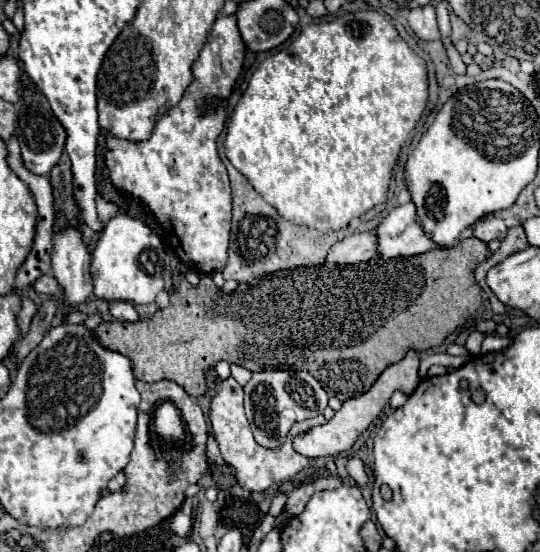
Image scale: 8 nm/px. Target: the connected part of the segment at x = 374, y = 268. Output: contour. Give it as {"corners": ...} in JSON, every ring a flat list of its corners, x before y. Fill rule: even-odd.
{"corners":[[464,238,458,242,458,246,452,246,452,248,436,248,436,250,430,250,426,254,418,254,418,256,408,256,408,258,390,258,390,260,383,260,379,257,371,259,369,262,362,262,360,264,352,265,336,265,328,266,316,266,316,272,314,272,314,266,310,268,296,268,296,270,290,270,290,272,284,272,284,274,272,274,268,278,262,278,258,280,254,286,250,284,240,284,232,294,226,294,222,292,220,288,216,288,216,284,212,282,212,276,210,274,198,274,200,276,200,282,196,286,192,286,190,282,182,280,180,276,174,276,172,282,176,286,172,298,170,298,170,306,164,308,164,310,158,310,154,316,146,318,146,320,138,320,138,322,118,322,118,320,112,320,112,322,104,322,100,324,94,334,98,336,100,344,106,346,106,348,112,348,124,356,128,356,132,360,132,368,134,368,134,376,138,380,144,380,144,382,158,382,158,380,172,380,176,384,180,384,190,396,202,396,202,386,206,386,206,372,210,368,216,366,216,362,220,360,226,360,230,364,238,364,238,366,244,366,248,368,250,372,260,372,260,370,306,370,310,372,320,384,322,388,328,392,328,396,336,396,340,402,348,400,348,398,354,398,354,396,360,396,364,394,374,382,376,378,390,366,390,364,396,364,400,362,406,352,412,348,416,352,424,352,424,350,430,350,430,348,438,348,448,334,452,334,456,328,460,328,474,312,478,312,482,308,482,288,476,284,474,280,474,268,486,260,488,256,488,244,486,242,480,242,478,238]]}

